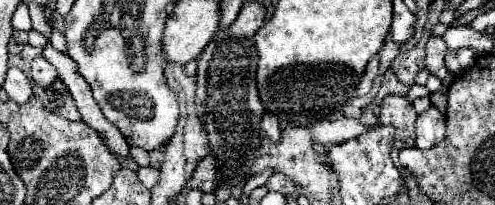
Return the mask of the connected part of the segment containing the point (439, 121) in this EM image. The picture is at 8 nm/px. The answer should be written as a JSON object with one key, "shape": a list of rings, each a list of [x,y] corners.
{"shape":[[[430,106],[426,112],[418,114],[416,122],[416,146],[418,148],[432,148],[444,138],[444,114]]]}

